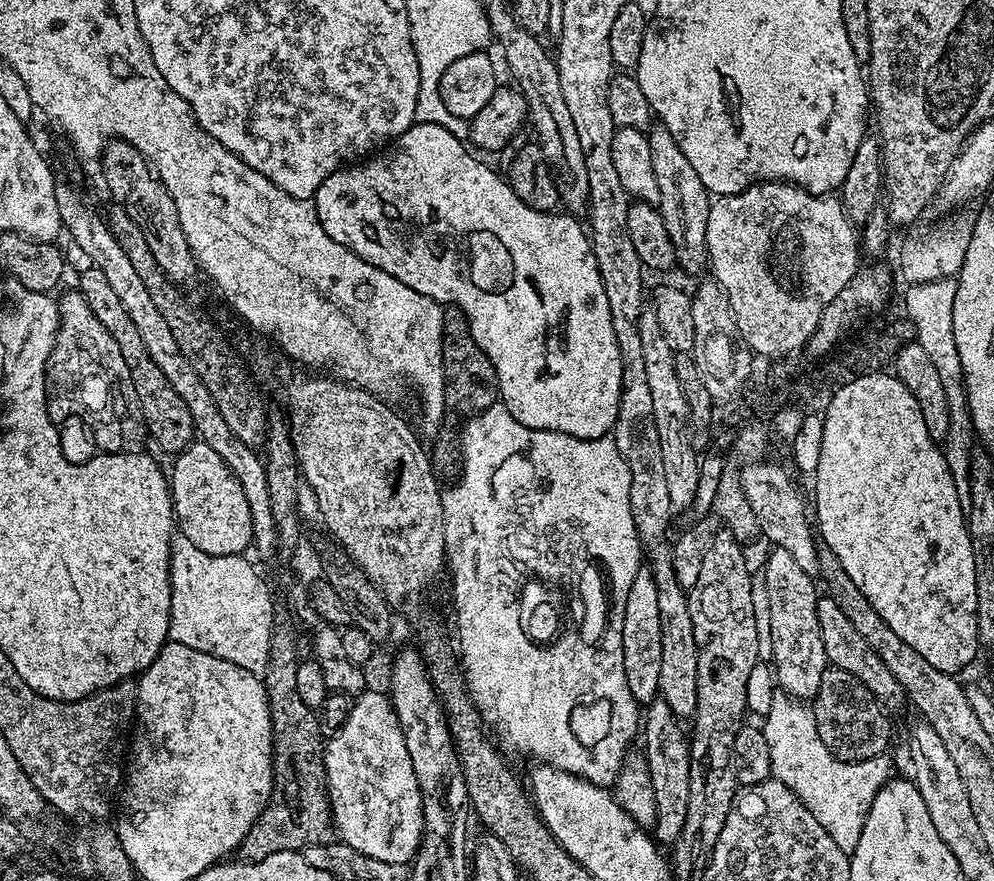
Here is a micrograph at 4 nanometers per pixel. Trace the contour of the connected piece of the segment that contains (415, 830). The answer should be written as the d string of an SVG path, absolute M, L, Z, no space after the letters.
M365 690L355 697L352 709L348 712L348 717L344 720L344 725L333 734L327 737L326 743L322 748L322 763L324 765L324 786L328 794L328 807L332 810L332 826L335 835L351 851L359 852L362 856L370 858L378 858L378 862L390 862L391 864L408 864L416 855L416 851L420 848L420 837L424 835L424 815L422 814L422 806L420 805L420 787L418 786L418 778L414 778L414 766L410 762L410 754L406 751L406 738L402 734L402 726L396 717L396 711L392 708L391 699L387 695L384 696L380 692L371 692Z

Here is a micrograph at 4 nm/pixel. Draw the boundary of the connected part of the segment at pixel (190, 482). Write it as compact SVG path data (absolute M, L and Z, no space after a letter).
M192 442L187 445L182 452L175 457L170 468L170 487L172 489L172 511L175 523L178 525L179 535L190 538L198 550L206 550L206 554L215 556L239 556L247 553L247 548L252 544L252 523L250 522L250 505L246 503L246 494L242 494L242 486L234 474L202 442Z

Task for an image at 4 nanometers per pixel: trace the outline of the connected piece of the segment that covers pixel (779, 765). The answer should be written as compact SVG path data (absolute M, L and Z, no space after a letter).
M783 690L774 692L770 712L762 720L762 731L770 750L771 775L803 802L839 848L851 854L858 846L864 819L878 790L893 779L891 755L862 762L839 760L822 742L811 707Z

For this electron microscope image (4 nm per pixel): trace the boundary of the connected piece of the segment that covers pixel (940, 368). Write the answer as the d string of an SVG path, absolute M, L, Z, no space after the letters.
M944 277L936 281L911 284L906 289L904 296L904 310L907 318L915 326L915 341L922 350L929 355L930 362L937 369L938 378L941 379L942 390L946 395L949 409L949 427L947 436L942 441L942 451L946 458L947 468L954 480L958 502L963 508L968 509L970 502L969 470L972 468L975 432L973 422L969 416L968 397L964 390L964 375L961 372L961 358L954 341L954 294L957 293L956 280L953 277Z

